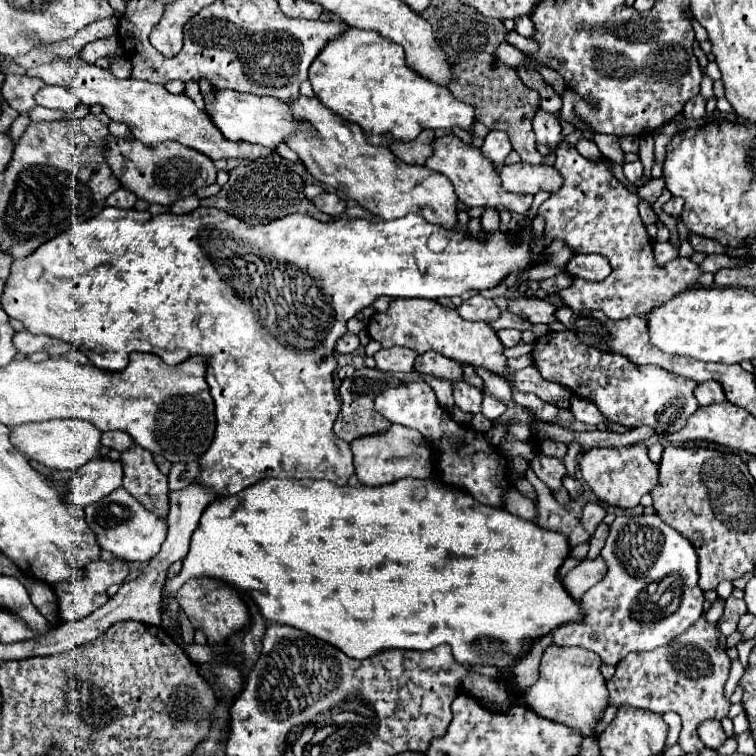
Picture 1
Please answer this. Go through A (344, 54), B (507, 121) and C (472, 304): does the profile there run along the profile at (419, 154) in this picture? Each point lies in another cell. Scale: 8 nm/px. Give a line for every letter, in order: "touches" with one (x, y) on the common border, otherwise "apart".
A: touches (414, 138)
B: apart
C: apart

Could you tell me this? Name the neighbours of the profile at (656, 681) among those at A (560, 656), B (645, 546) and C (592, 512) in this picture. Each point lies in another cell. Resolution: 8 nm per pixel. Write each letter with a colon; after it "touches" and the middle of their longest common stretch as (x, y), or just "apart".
A: touches (607, 692)
B: touches (661, 645)
C: apart

